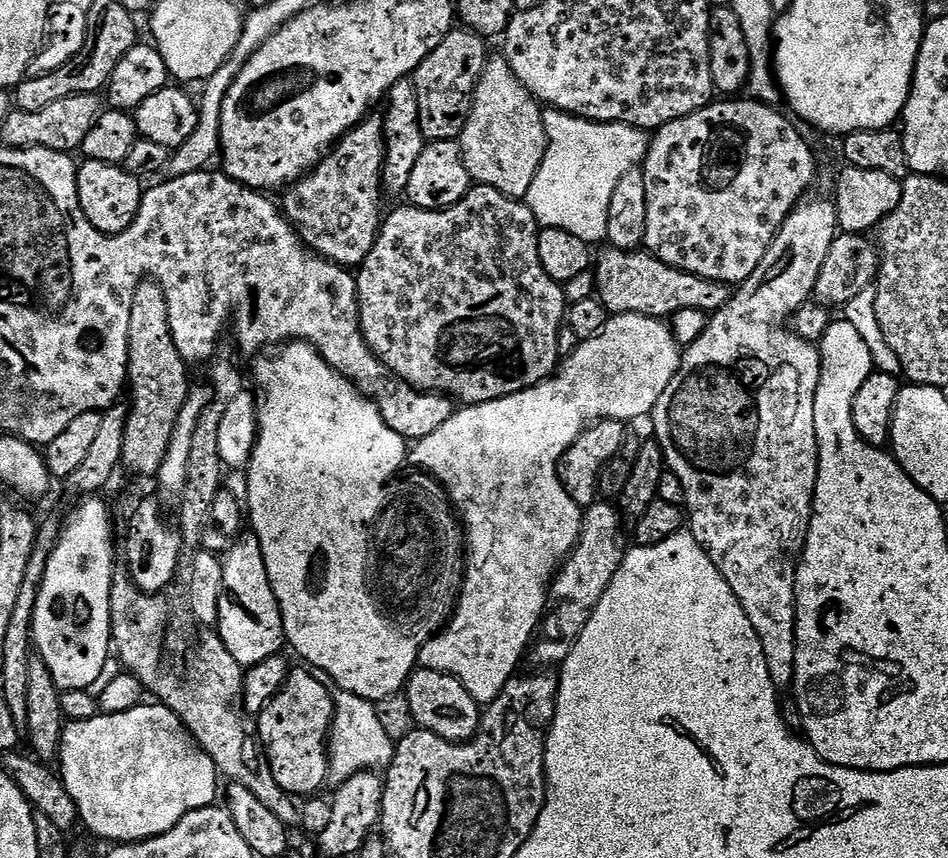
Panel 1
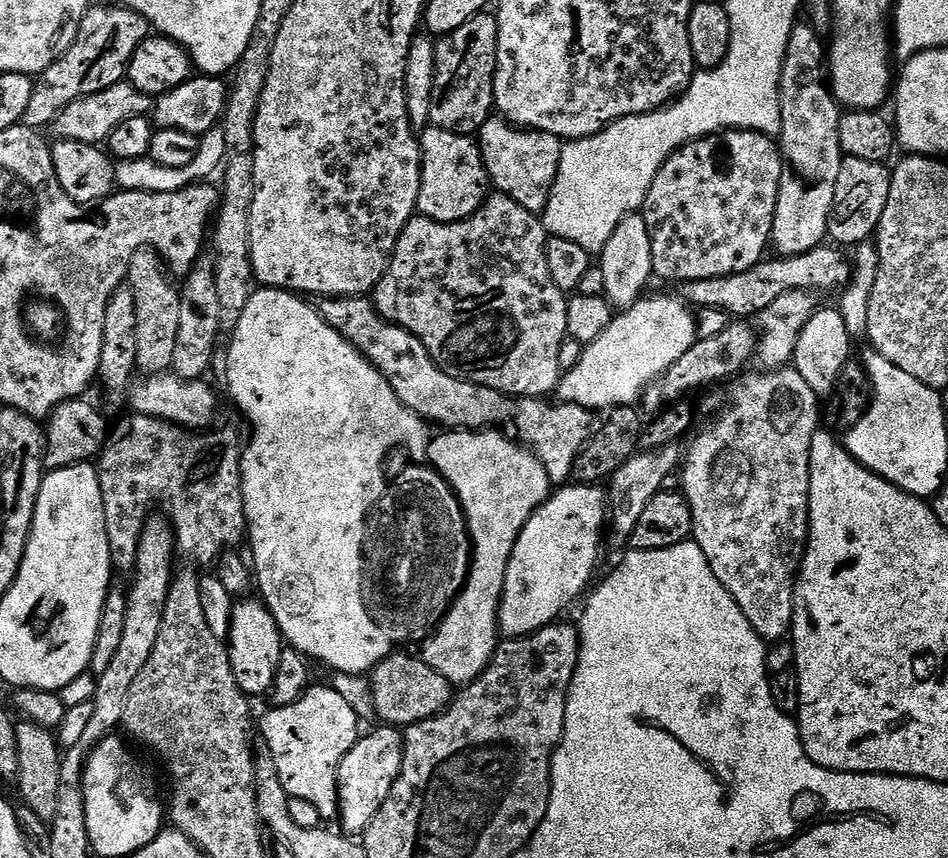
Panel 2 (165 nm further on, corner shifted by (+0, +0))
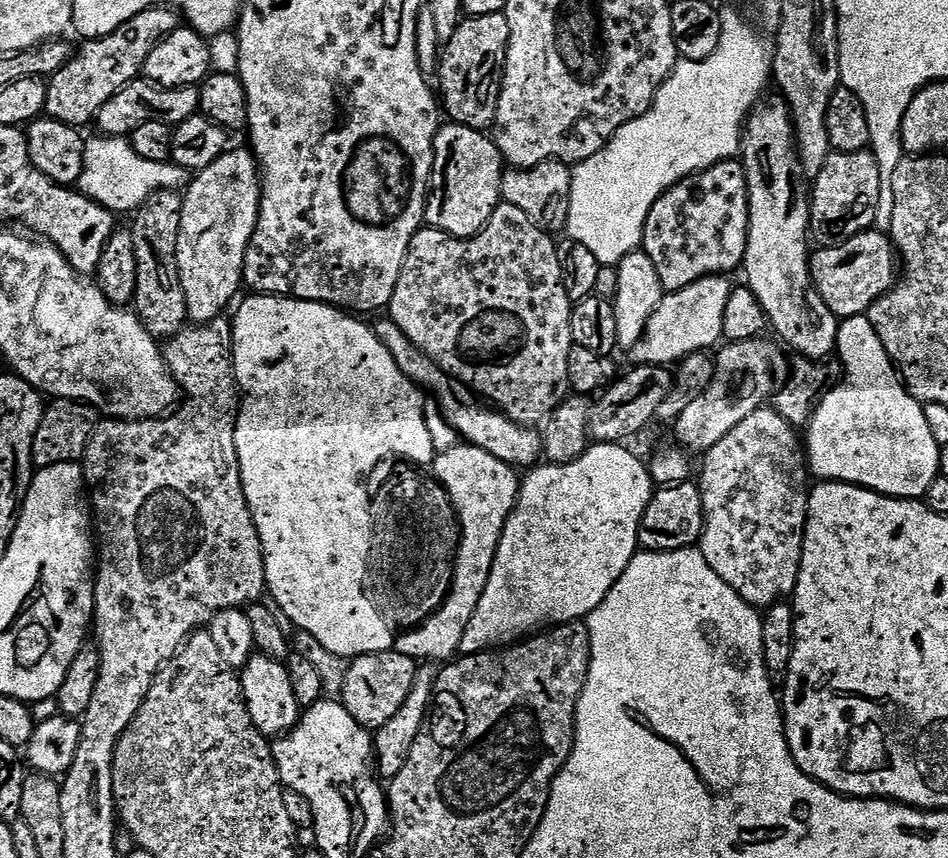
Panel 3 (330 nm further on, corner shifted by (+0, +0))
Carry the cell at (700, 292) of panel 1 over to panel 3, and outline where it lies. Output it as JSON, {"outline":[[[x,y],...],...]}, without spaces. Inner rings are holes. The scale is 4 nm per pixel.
{"outline":[[[876,231],[860,232],[838,246],[817,247],[811,253],[812,285],[838,318],[865,315],[868,307],[886,295],[898,279],[898,253],[891,239]]]}

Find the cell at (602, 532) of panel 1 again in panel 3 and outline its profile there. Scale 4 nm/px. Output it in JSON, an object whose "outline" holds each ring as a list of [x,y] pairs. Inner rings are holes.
{"outline":[[[768,338],[725,343],[715,353],[714,359],[716,369],[714,378],[710,378],[710,386],[706,386],[706,390],[702,390],[702,394],[698,394],[698,398],[694,398],[694,402],[690,402],[690,406],[686,406],[674,422],[675,443],[689,454],[707,454],[711,448],[718,446],[718,442],[722,442],[722,438],[738,426],[738,422],[750,418],[754,410],[765,407],[774,391],[772,344]]]}

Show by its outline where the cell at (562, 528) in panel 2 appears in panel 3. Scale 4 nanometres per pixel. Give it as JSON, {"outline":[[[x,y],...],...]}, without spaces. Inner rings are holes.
{"outline":[[[596,442],[589,447],[587,452],[583,452],[577,460],[569,464],[544,462],[533,467],[523,477],[516,505],[502,530],[502,538],[498,542],[498,554],[494,554],[494,566],[490,570],[490,582],[486,582],[486,590],[482,590],[482,598],[478,598],[478,610],[474,610],[474,618],[470,618],[470,626],[466,626],[466,634],[462,634],[460,652],[466,656],[473,656],[475,652],[507,648],[520,643],[521,640],[543,633],[549,628],[557,628],[560,624],[580,622],[587,618],[603,602],[606,594],[610,594],[614,582],[618,582],[618,578],[622,578],[622,574],[636,557],[640,543],[642,514],[648,503],[652,501],[653,491],[654,485],[652,475],[648,473],[648,464],[645,461],[640,461],[623,443],[601,444]]]}

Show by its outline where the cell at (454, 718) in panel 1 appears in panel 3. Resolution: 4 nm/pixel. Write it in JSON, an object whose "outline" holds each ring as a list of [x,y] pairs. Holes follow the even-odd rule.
{"outline":[[[379,652],[378,654],[366,654],[355,657],[348,665],[346,682],[342,693],[342,703],[346,710],[362,727],[375,730],[386,726],[394,714],[410,698],[410,690],[414,686],[417,661],[412,660],[406,654],[391,652]]]}

